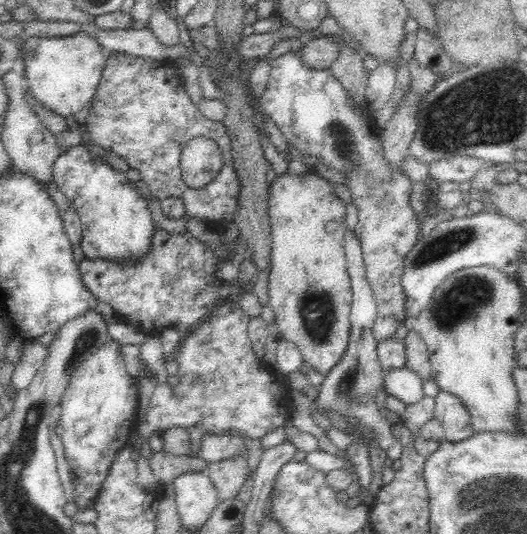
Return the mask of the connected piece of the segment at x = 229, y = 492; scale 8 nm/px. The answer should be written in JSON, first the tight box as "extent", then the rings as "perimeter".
{"extent":[209,456,247,502],"perimeter":[[[234,456],[228,460],[209,463],[209,477],[217,489],[219,502],[234,500],[238,497],[240,488],[247,478],[247,457]]]}

